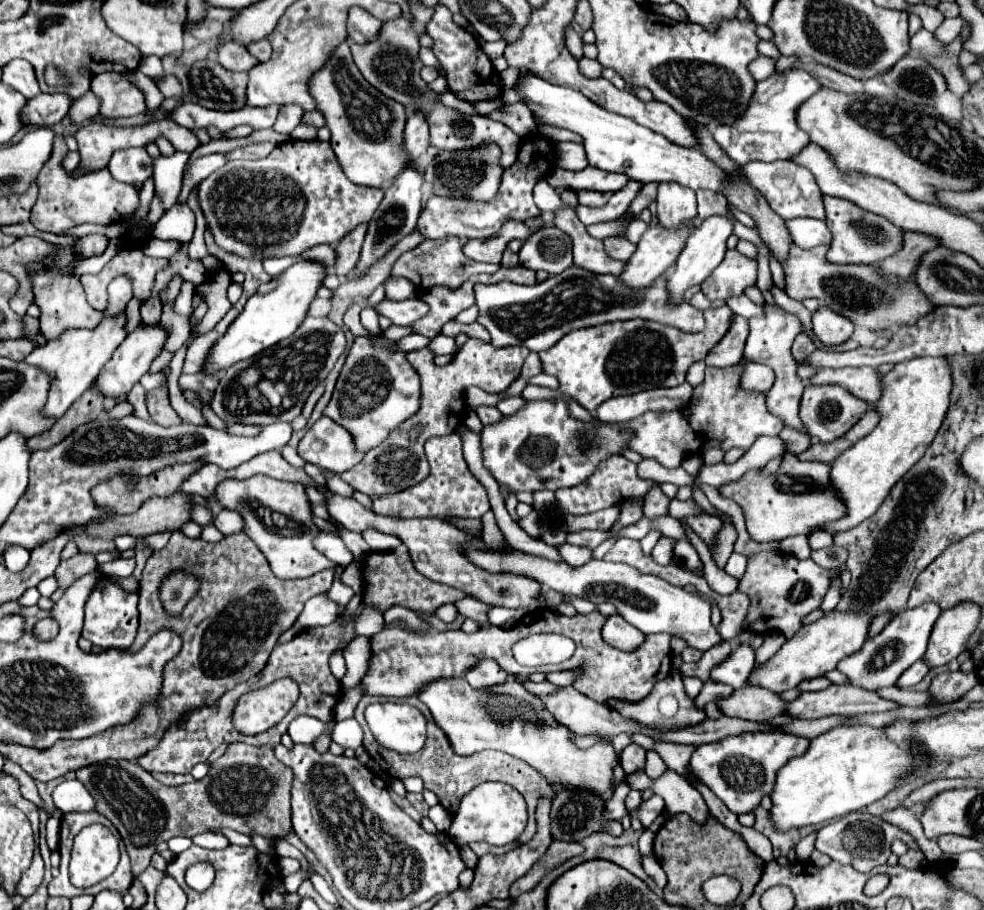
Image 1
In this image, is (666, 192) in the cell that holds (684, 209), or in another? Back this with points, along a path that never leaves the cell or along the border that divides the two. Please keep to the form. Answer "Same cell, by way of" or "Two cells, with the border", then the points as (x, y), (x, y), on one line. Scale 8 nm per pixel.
Same cell, by way of (674, 206)

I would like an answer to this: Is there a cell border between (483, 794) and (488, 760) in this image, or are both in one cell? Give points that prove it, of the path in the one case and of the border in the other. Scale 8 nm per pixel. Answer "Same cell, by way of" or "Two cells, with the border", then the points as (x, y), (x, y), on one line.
Two cells, with the border (452, 816), (459, 809), (461, 799), (478, 784), (486, 782), (508, 783), (521, 793), (527, 804), (527, 824), (517, 840)

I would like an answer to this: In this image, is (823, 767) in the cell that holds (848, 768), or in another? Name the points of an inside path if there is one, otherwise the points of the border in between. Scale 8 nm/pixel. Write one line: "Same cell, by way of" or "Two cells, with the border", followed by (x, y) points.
Same cell, by way of (836, 770)

